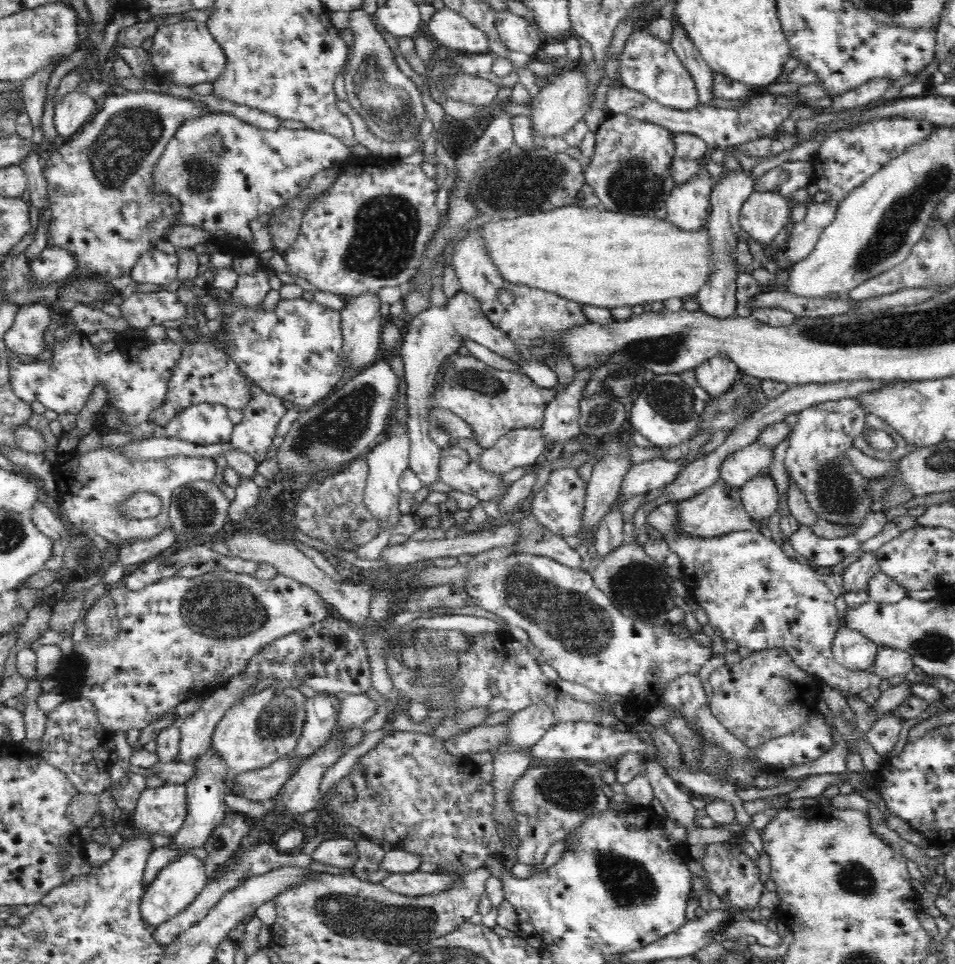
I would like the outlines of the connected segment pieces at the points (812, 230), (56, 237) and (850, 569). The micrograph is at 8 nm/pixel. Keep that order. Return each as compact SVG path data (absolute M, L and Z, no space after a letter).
M806 203L807 212L802 221L794 223L790 237L786 240L785 253L791 264L800 262L813 251L822 231L832 224L836 214L836 203Z
M129 90L127 94L113 94L109 91L100 101L98 112L89 119L87 125L58 145L44 162L43 171L53 218L47 234L47 246L61 246L75 252L78 266L82 269L125 277L131 274L132 268L145 252L156 250L154 246L160 238L166 236L166 228L178 225L180 199L155 188L155 166L184 120L204 114L208 108L198 102L148 90Z
M873 551L865 552L857 561L849 564L842 574L842 594L864 590L869 580L880 572L878 561Z

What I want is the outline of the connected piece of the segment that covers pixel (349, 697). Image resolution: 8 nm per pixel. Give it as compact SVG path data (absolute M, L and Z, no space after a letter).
M340 694L342 695L340 703L340 712L335 730L345 728L360 727L366 720L372 718L378 710L376 702L366 695L361 694Z

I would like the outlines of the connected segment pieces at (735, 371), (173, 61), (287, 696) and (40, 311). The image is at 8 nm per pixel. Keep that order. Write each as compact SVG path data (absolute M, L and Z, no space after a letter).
M716 356L696 369L698 384L710 395L710 402L732 390L740 371L726 356Z
M191 19L158 27L149 51L157 74L163 76L166 82L177 82L184 86L213 83L225 71L227 63L226 53L209 31L207 23Z
M296 687L266 689L246 697L243 701L237 702L216 725L212 735L211 746L225 760L232 775L242 774L248 770L267 767L272 761L290 755L296 748L297 742L302 736L306 720L306 697Z
M21 305L15 316L14 326L5 335L7 350L28 359L36 359L46 347L44 330L48 330L50 320L52 312L47 305Z

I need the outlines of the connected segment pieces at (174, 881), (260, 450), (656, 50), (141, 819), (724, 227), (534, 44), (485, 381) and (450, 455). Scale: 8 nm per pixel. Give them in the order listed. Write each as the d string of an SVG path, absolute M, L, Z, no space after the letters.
M190 853L182 854L169 866L162 868L156 880L152 882L152 886L146 890L146 894L143 894L140 903L141 915L145 923L157 928L159 924L176 916L192 904L192 901L210 882L207 872L204 862Z
M256 386L252 390L252 402L243 410L243 419L234 425L230 441L235 448L252 455L258 463L266 461L276 428L287 413L283 402Z
M645 27L628 36L618 59L620 62L618 80L624 87L642 92L662 106L676 110L691 111L700 104L696 83L680 62L674 49L666 41L650 34Z
M182 784L148 787L137 802L129 825L152 835L172 838L180 832L188 817L187 792Z
M742 168L735 171L728 170L728 173L713 185L711 192L710 213L705 227L708 243L710 243L712 270L706 284L698 290L696 297L700 309L718 318L728 318L736 314L736 276L739 273L736 244L738 244L741 228L740 211L744 201L753 193L754 184L754 179Z
M510 10L495 11L494 22L502 43L510 50L537 56L544 39L538 35L536 27L530 25L526 19Z
M464 349L453 353L440 364L436 379L431 395L432 406L450 410L464 419L464 422L468 423L472 429L472 436L483 449L491 449L500 437L507 435L510 431L521 428L540 429L546 408L556 396L556 386L540 388L523 372L496 370L496 368L484 364L482 360L474 358L470 352Z
M458 444L441 451L440 481L452 489L477 497L480 501L500 502L506 491L500 489L500 474L485 472Z

